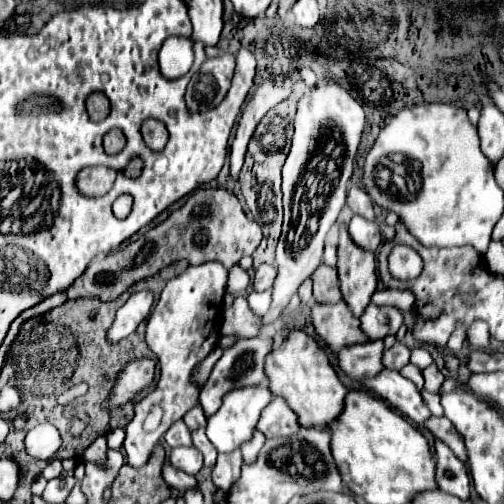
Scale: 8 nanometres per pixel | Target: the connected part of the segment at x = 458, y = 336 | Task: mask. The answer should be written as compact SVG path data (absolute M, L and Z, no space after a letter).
M461 324L456 325L454 332L448 340L448 348L450 348L453 355L455 355L461 349L465 339L466 329Z

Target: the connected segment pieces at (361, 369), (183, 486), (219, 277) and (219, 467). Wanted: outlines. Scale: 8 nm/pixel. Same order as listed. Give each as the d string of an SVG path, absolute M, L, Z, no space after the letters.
M372 340L368 344L358 344L342 350L338 354L340 368L354 380L358 378L372 378L384 370L382 356L384 356L384 340Z
M164 462L162 464L162 476L166 480L168 486L184 492L184 490L190 490L196 486L196 478L190 476L190 474L184 474L182 470L176 470L170 462Z
M204 262L200 266L188 266L180 276L166 282L160 300L156 302L148 324L146 344L158 356L160 380L156 390L150 392L134 408L134 418L126 426L126 464L142 468L166 430L180 420L194 404L198 404L198 388L190 382L194 364L206 358L218 342L218 318L222 310L222 296L226 292L228 270L220 262Z
M234 450L230 454L218 454L218 462L212 470L212 480L216 488L222 488L226 492L238 480L240 466L242 466L240 450Z

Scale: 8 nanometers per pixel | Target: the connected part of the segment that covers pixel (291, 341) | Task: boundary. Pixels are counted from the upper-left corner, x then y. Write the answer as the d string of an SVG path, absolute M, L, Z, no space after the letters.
M290 330L282 344L272 348L272 352L266 356L264 370L270 380L270 392L274 396L282 396L288 402L302 426L326 426L330 418L336 418L338 410L342 410L346 386L334 372L326 352L304 330Z

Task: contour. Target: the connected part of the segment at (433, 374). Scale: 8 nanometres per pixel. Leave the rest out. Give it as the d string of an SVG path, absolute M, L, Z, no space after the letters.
M436 364L424 368L422 374L424 374L424 390L430 392L430 394L440 394L440 392L442 392L442 384L444 384L446 378L444 378L442 372L436 368Z

